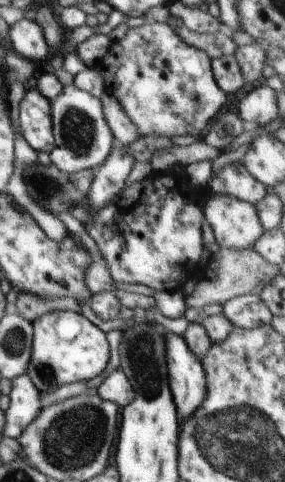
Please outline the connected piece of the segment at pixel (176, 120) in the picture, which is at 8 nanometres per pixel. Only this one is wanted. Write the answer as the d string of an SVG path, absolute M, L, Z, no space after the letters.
M146 22L139 27L128 28L124 37L112 42L95 69L103 77L108 93L119 101L127 117L135 123L142 135L160 133L163 137L174 139L179 135L185 137L194 134L195 137L203 139L203 129L211 125L211 119L227 101L227 93L217 85L213 77L210 57L205 51L187 45L179 37L177 29L173 29L168 22Z

